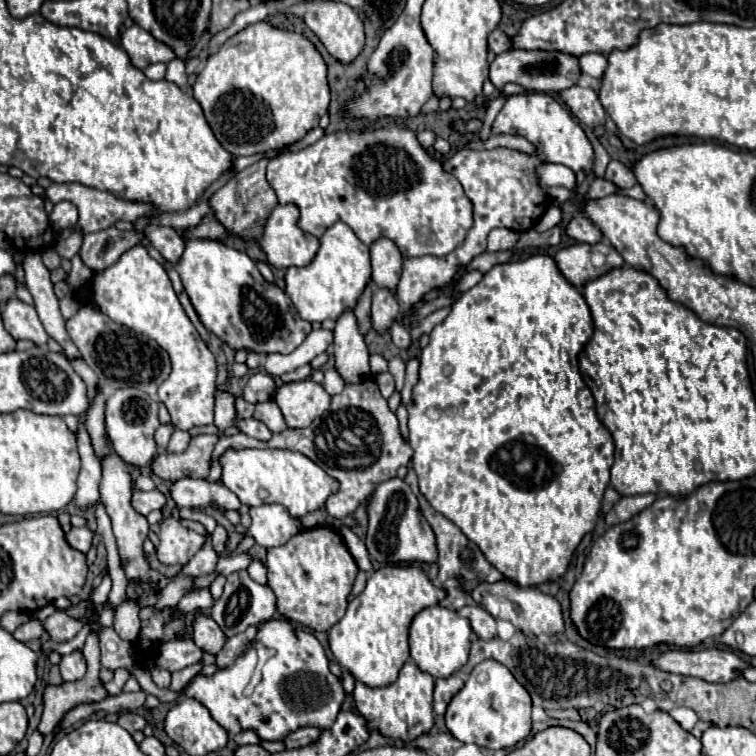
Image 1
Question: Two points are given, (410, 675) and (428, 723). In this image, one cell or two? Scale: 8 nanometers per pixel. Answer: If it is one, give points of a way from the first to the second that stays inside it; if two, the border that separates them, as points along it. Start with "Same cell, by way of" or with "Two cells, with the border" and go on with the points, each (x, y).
Same cell, by way of (421, 699)

